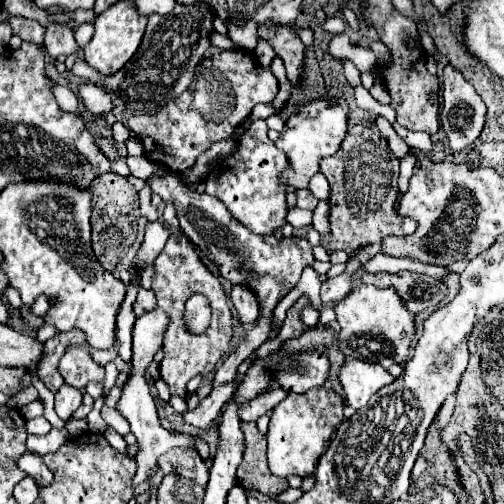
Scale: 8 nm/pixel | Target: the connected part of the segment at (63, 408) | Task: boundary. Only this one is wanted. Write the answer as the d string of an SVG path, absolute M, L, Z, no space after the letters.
M64 384L56 394L54 394L54 410L62 420L70 420L74 410L80 406L82 402L82 392Z

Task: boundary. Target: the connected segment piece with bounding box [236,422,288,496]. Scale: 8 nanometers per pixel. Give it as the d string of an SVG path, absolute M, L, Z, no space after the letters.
M242 422L242 434L244 434L244 456L242 462L238 464L236 476L238 482L246 490L256 490L266 496L276 496L288 488L284 478L272 476L268 472L268 462L266 462L266 440L258 432L254 422Z

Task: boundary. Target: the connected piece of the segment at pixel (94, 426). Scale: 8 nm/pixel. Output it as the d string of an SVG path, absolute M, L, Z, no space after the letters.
M105 395L95 400L93 409L87 416L89 430L93 433L102 434L104 430L106 430L106 428L108 427L105 421L101 418L101 414L100 414L100 410L104 405L104 397Z

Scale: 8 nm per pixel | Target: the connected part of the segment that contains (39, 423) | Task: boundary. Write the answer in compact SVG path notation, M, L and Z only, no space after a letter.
M38 416L38 418L32 418L32 420L26 420L26 432L28 434L36 434L36 436L44 436L52 430L52 426L48 424L48 420L44 416Z

